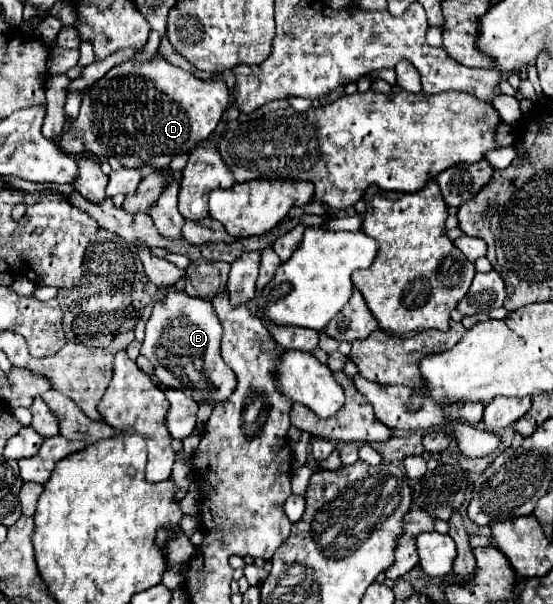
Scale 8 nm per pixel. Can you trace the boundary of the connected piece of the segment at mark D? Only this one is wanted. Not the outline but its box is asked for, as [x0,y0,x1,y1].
[59,57,231,169]

